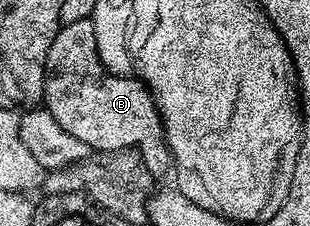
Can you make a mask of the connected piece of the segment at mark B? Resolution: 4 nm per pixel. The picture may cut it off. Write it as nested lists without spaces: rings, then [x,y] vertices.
[[[91,19],[81,22],[69,22],[62,25],[53,38],[53,46],[49,46],[45,58],[45,86],[43,87],[43,104],[47,112],[61,122],[64,130],[69,130],[73,138],[81,138],[85,146],[89,146],[99,154],[114,154],[123,148],[135,148],[145,158],[145,166],[149,166],[149,174],[162,178],[173,168],[171,151],[163,133],[163,120],[155,109],[155,100],[147,91],[147,85],[134,75],[114,76],[103,69],[101,58],[97,54],[97,38],[93,34]]]

